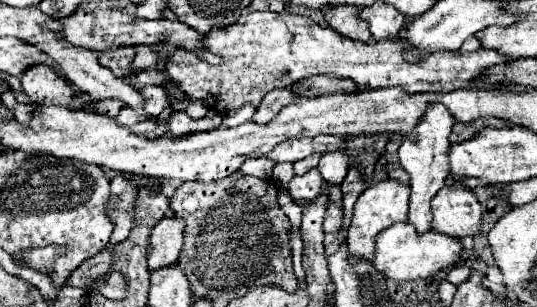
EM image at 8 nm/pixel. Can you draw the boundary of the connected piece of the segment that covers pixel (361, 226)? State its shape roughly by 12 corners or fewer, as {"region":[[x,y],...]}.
{"region":[[410,186],[366,188],[348,228],[350,262],[370,258],[382,228],[406,222]]}

